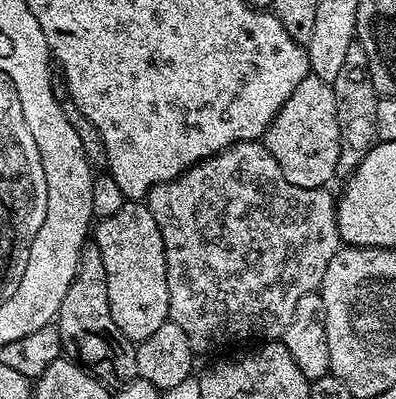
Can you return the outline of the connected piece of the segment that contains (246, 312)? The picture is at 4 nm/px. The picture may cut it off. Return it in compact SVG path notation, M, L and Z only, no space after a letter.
M246 141L243 143L232 143L230 147L220 151L217 155L213 155L210 159L203 159L199 163L194 163L188 167L186 171L182 171L175 179L169 179L165 183L155 184L147 196L147 206L151 217L155 217L155 225L159 225L159 233L163 237L163 245L165 246L165 260L167 261L167 293L169 294L169 319L179 325L179 329L183 329L183 333L187 333L187 341L191 341L191 349L198 355L205 355L208 351L213 351L216 347L221 347L224 343L245 343L248 339L257 339L253 341L277 341L284 336L287 325L291 325L291 317L295 313L295 305L299 301L299 297L304 295L312 295L318 290L323 281L323 273L327 273L327 265L331 265L331 257L335 257L335 253L342 246L341 234L337 231L337 212L335 210L335 195L329 192L325 187L300 187L299 185L291 185L291 181L287 181L287 177L283 173L283 169L279 169L279 161L275 161L275 157L271 157L271 153L266 149L264 142Z

